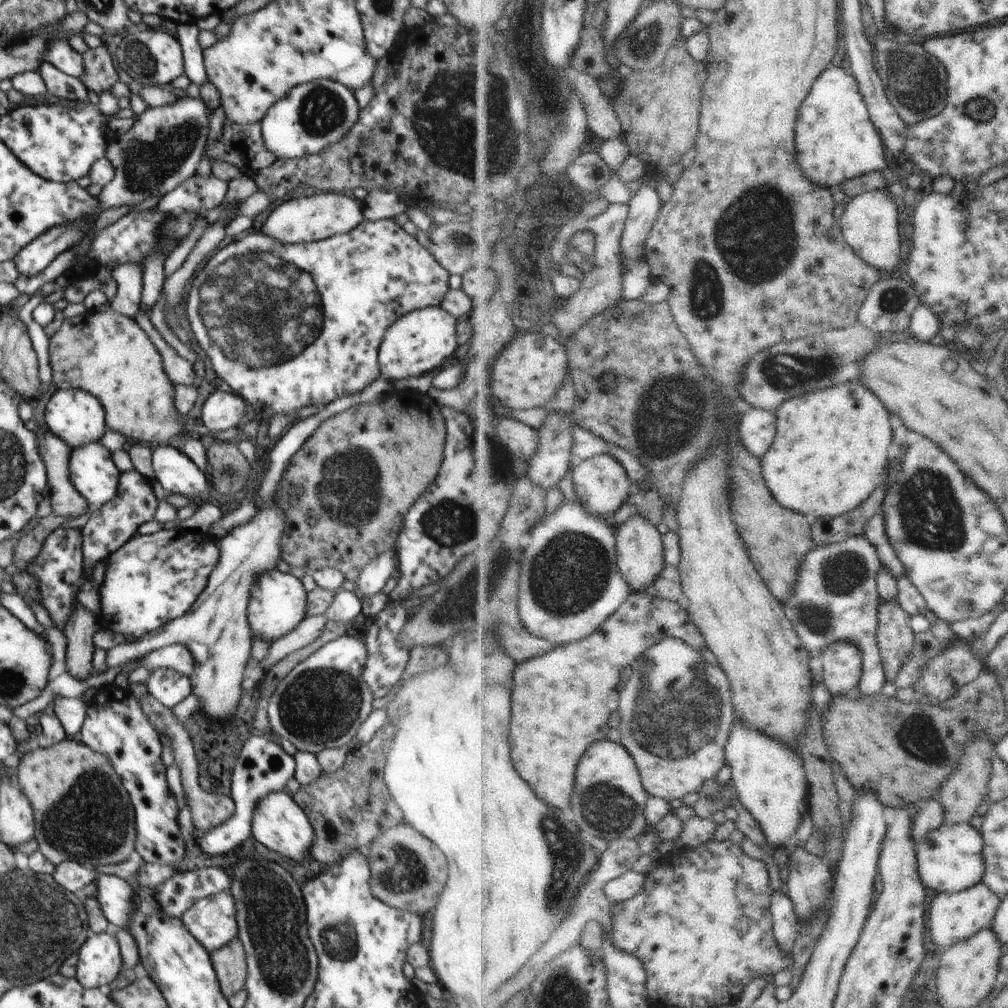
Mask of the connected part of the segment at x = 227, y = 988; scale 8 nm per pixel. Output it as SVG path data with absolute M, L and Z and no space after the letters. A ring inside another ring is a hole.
M232 939L230 944L226 944L219 951L209 952L212 966L216 972L218 982L221 986L222 994L226 998L232 998L235 992L240 992L245 987L248 972L246 972L246 952L240 939Z

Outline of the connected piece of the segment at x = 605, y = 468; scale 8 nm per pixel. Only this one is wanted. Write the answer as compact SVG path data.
M601 454L593 456L591 459L580 461L572 472L574 489L577 493L578 500L582 502L584 508L594 516L614 520L616 514L628 504L633 492L633 480L628 475L628 470L622 466L620 460L616 460L610 454Z

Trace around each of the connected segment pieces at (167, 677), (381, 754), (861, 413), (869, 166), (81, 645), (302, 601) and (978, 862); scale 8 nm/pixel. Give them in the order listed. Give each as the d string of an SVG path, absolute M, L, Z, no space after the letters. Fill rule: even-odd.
M172 668L154 669L145 685L150 695L170 709L192 692L190 677Z
M386 723L368 743L350 751L347 762L338 771L331 775L323 772L316 782L301 786L293 794L296 804L303 808L314 828L309 854L318 862L336 864L354 850L367 854L370 844L382 830L405 823L385 785L385 764L393 734L393 727Z
M852 380L794 398L777 411L778 436L768 454L763 457L763 467L772 494L786 508L805 515L813 514L818 519L838 518L856 510L884 484L891 465L891 446L895 442L896 428L893 414L872 389Z
M830 68L804 102L798 122L799 161L804 174L824 188L837 191L842 184L860 176L888 168L886 143L872 118L871 108L864 98L860 81L842 68Z
M74 602L70 620L66 622L63 633L68 638L66 646L66 666L70 675L85 678L93 674L92 658L95 651L93 634L99 629L97 615L86 610L80 602Z
M277 568L262 572L260 576L256 576L248 600L248 622L252 632L270 643L286 636L288 632L294 632L306 618L306 596L308 593L304 590L304 584L292 574L281 572Z
M943 823L920 842L918 851L923 883L937 893L958 893L983 880L983 836L969 823Z

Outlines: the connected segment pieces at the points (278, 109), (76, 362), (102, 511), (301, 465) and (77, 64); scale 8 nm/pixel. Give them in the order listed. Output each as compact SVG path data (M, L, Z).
M318 79L296 85L284 98L275 102L260 121L264 144L276 159L294 160L302 156L318 154L330 144L336 144L346 136L348 130L356 124L359 112L360 107L353 91L343 84L330 79Z
M110 308L103 312L88 310L84 314L66 317L49 340L53 384L58 389L82 389L98 397L105 410L108 429L124 434L132 442L151 446L167 444L168 440L182 433L186 422L174 404L175 386L164 372L160 353L135 320Z
M134 469L121 473L118 482L118 494L103 506L91 509L88 522L80 528L83 538L83 572L87 586L91 584L92 573L98 562L106 561L106 558L112 552L122 548L132 536L137 534L138 528L144 522L154 520L158 500L152 491L151 485L151 482Z
M391 390L381 397L379 400L374 400L370 404L356 404L350 406L350 409L338 413L326 419L318 428L306 439L302 444L302 448L290 458L285 474L279 483L279 487L275 492L275 501L282 510L286 518L286 526L280 538L280 556L290 566L298 566L308 574L312 574L315 570L330 567L339 570L344 575L345 580L355 582L360 576L360 573L378 558L380 554L388 553L395 550L395 544L403 527L404 516L409 511L409 508L419 498L420 494L426 490L426 486L430 486L438 476L439 468L441 467L444 454L444 445L447 435L445 420L441 415L441 410L438 410L436 404L424 404L424 400L420 400L420 404L416 402L416 398L412 398L415 393L408 394L407 391Z
M60 36L50 38L42 62L50 62L54 68L74 78L82 77L84 74L82 54L78 54L70 46L68 38L63 36L62 38Z

